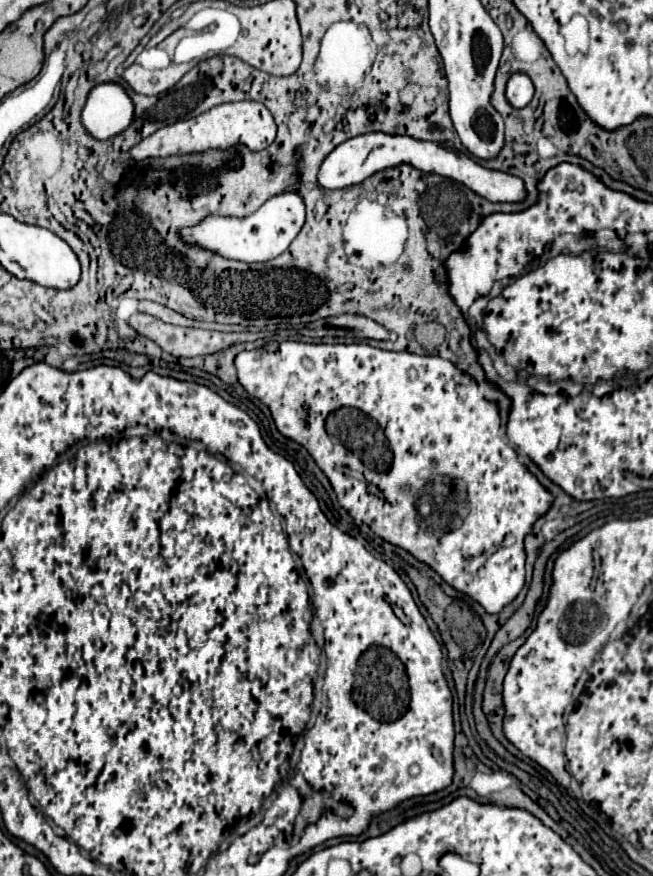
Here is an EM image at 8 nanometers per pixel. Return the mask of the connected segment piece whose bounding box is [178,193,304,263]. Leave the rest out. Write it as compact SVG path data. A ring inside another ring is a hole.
M282 193L268 199L256 213L248 217L206 215L198 225L180 229L178 237L184 245L196 245L224 259L256 263L256 261L270 261L282 255L294 241L294 237L300 233L302 225L304 225L304 203L300 201L300 195Z

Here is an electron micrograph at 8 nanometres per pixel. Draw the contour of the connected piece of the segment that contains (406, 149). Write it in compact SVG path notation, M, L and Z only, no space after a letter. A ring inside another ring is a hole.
M366 133L366 135L358 135L352 137L344 143L340 143L320 165L318 171L318 183L324 189L346 189L350 185L356 185L360 181L364 181L366 177L386 169L386 167L396 167L400 163L410 163L416 169L424 171L424 173L436 173L448 179L454 179L462 185L466 185L468 189L472 189L474 193L478 193L480 197L488 199L488 201L510 201L510 203L522 203L526 199L526 187L524 181L516 175L508 175L502 171L490 171L484 169L482 165L478 165L474 159L470 159L464 153L452 151L440 143L432 143L432 141L416 141L412 137L402 137L402 135L386 135L386 133Z

